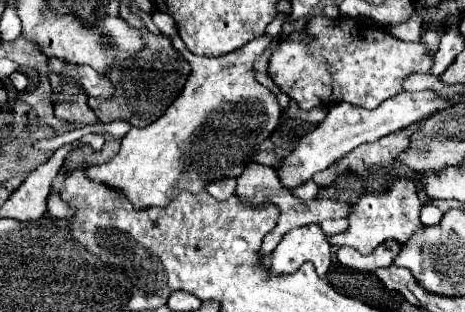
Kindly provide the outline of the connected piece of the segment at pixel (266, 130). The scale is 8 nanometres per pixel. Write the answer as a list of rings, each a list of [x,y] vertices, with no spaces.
[[[269,34],[259,36],[251,42],[247,42],[245,46],[241,46],[239,50],[219,56],[219,58],[205,58],[205,56],[191,54],[189,50],[181,48],[181,40],[177,36],[173,38],[173,42],[181,50],[185,60],[191,62],[191,74],[189,74],[187,84],[185,84],[183,92],[179,94],[179,98],[151,126],[131,128],[125,134],[125,138],[121,140],[121,150],[113,160],[109,160],[101,166],[91,166],[87,170],[89,178],[121,188],[137,208],[167,206],[181,190],[199,192],[211,180],[239,176],[243,172],[243,166],[259,150],[257,144],[263,144],[271,136],[271,132],[277,128],[277,124],[281,122],[281,116],[283,116],[281,114],[283,110],[281,110],[275,94],[257,82],[255,68],[253,68],[255,60],[273,44],[273,36],[269,36]]]

